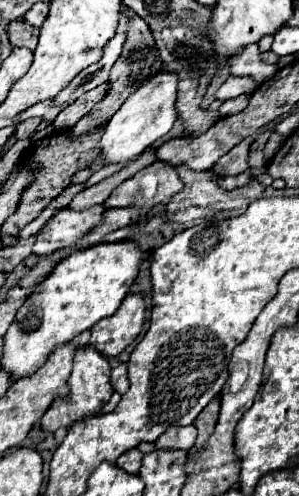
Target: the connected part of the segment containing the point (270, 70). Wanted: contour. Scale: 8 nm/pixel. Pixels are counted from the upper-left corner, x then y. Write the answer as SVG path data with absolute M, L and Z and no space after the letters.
M250 44L250 46L242 48L242 52L238 52L238 54L234 54L230 58L230 74L232 76L242 76L242 74L246 76L246 74L250 74L258 84L268 80L268 78L272 78L276 74L276 70L278 70L278 66L264 64L260 60L258 44Z

